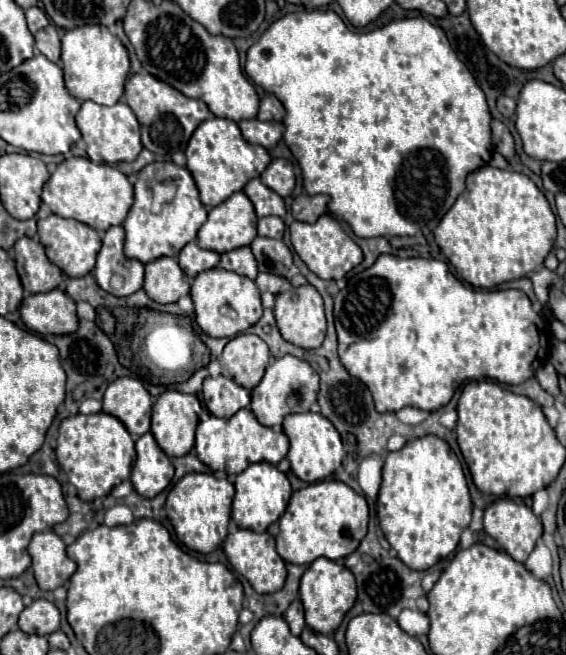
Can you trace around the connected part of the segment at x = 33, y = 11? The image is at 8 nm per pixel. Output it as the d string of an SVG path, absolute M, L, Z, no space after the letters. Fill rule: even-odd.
M30 7L30 9L26 9L26 21L28 21L28 27L30 27L32 33L44 29L44 27L50 23L48 17L46 17L46 13L44 13L40 7Z

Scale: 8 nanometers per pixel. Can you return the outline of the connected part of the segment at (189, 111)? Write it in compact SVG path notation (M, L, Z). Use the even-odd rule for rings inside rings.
M136 73L126 81L124 91L130 109L134 111L140 131L142 131L142 145L158 155L170 155L174 151L184 151L186 143L190 141L194 129L206 121L212 113L208 105L200 99L190 99L182 95L178 89L168 85L166 81L156 79L150 73Z

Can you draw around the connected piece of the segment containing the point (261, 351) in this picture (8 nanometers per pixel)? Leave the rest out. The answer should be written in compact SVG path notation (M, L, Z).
M242 333L230 339L220 355L222 367L238 385L246 389L254 389L260 383L268 361L268 345L258 335L250 333Z

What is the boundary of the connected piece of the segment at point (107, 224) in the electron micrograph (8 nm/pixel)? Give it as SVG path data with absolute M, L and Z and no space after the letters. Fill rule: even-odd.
M72 157L58 165L54 175L48 179L42 191L42 201L60 217L70 217L82 221L104 233L114 225L122 225L128 209L134 203L134 187L116 165L94 163L88 157Z

